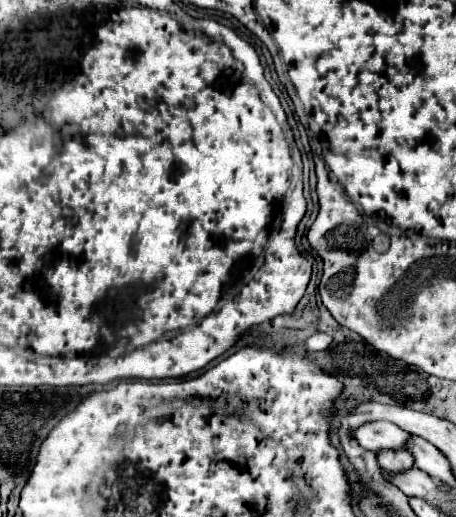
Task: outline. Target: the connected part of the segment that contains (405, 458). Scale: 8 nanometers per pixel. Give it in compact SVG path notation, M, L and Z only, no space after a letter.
M398 450L398 452L378 452L380 466L386 474L400 474L406 472L414 466L414 456L408 450Z

